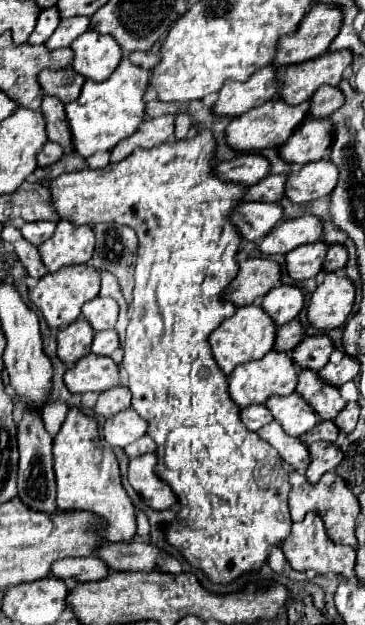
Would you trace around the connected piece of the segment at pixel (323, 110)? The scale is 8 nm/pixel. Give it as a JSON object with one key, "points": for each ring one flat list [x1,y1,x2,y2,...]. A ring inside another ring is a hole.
{"points":[[324,85,310,97,310,117,324,119,332,115,332,111,340,109,340,103,344,103,344,95,336,91,336,87]]}

